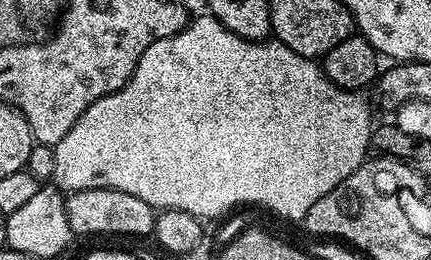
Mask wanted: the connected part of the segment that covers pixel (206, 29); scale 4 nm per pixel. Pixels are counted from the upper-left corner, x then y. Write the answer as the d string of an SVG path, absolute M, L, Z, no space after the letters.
M203 16L197 21L196 18L189 20L188 26L178 35L146 47L127 83L118 91L95 101L80 116L78 123L70 127L70 131L54 147L55 184L65 194L77 193L83 189L126 191L157 210L181 209L201 219L223 218L236 209L235 205L265 205L270 212L277 213L280 217L289 217L296 223L303 222L306 211L310 211L310 207L314 207L314 203L318 203L318 199L322 199L322 195L326 195L335 185L341 185L369 156L374 120L372 121L372 113L364 102L365 94L355 89L338 88L325 78L323 68L313 58L298 55L275 39L247 41L234 35L234 31L227 29L215 17Z

